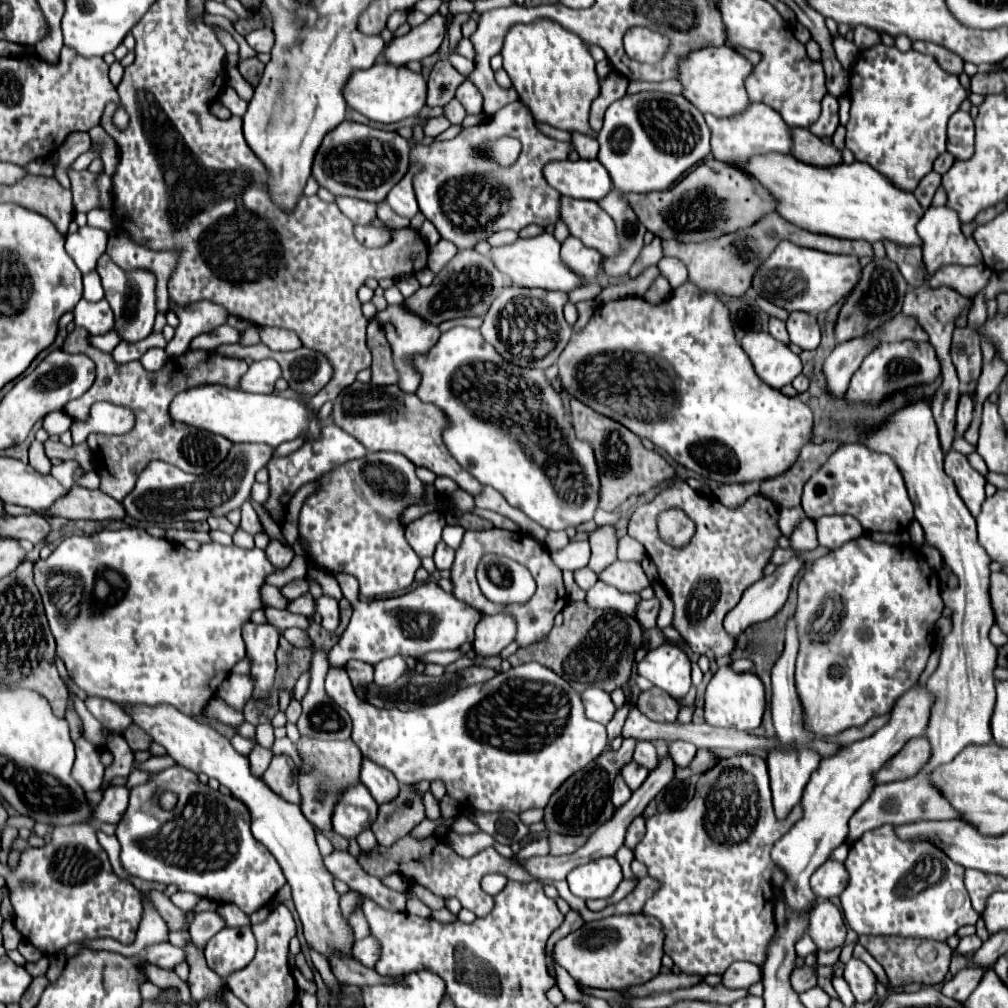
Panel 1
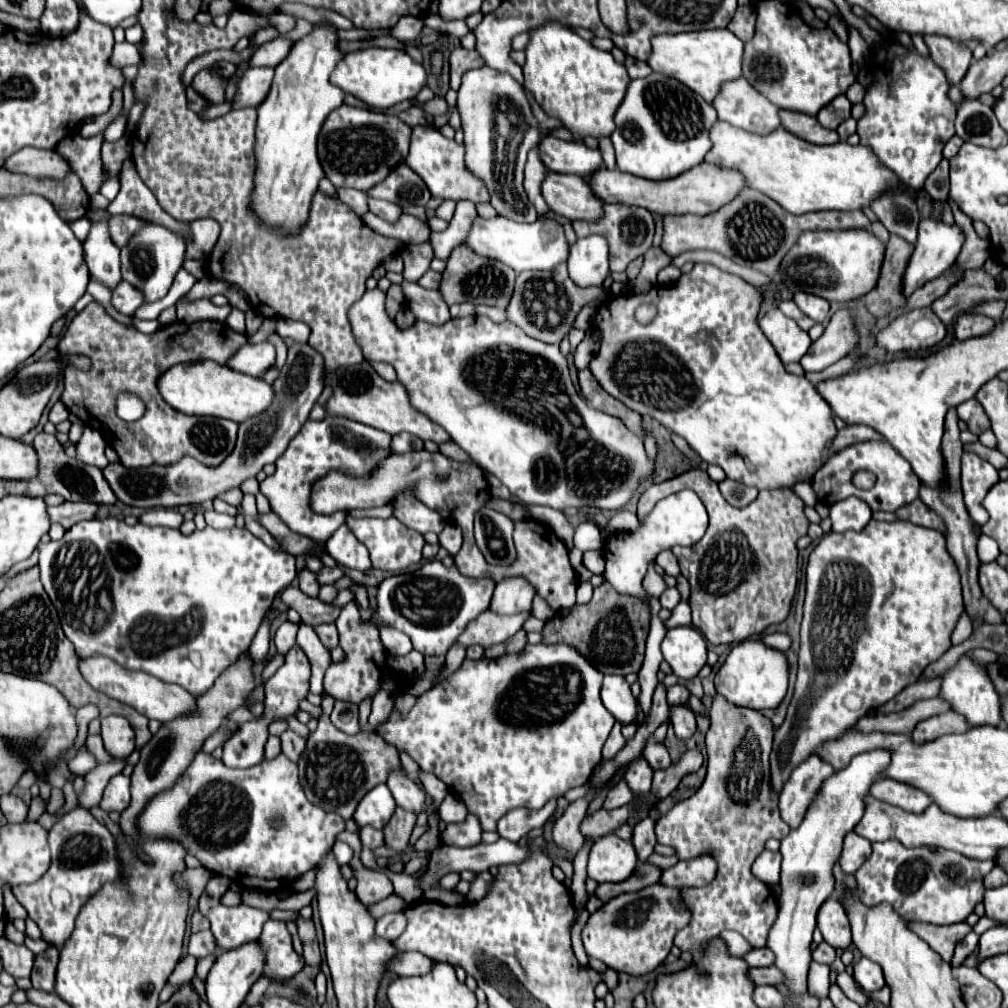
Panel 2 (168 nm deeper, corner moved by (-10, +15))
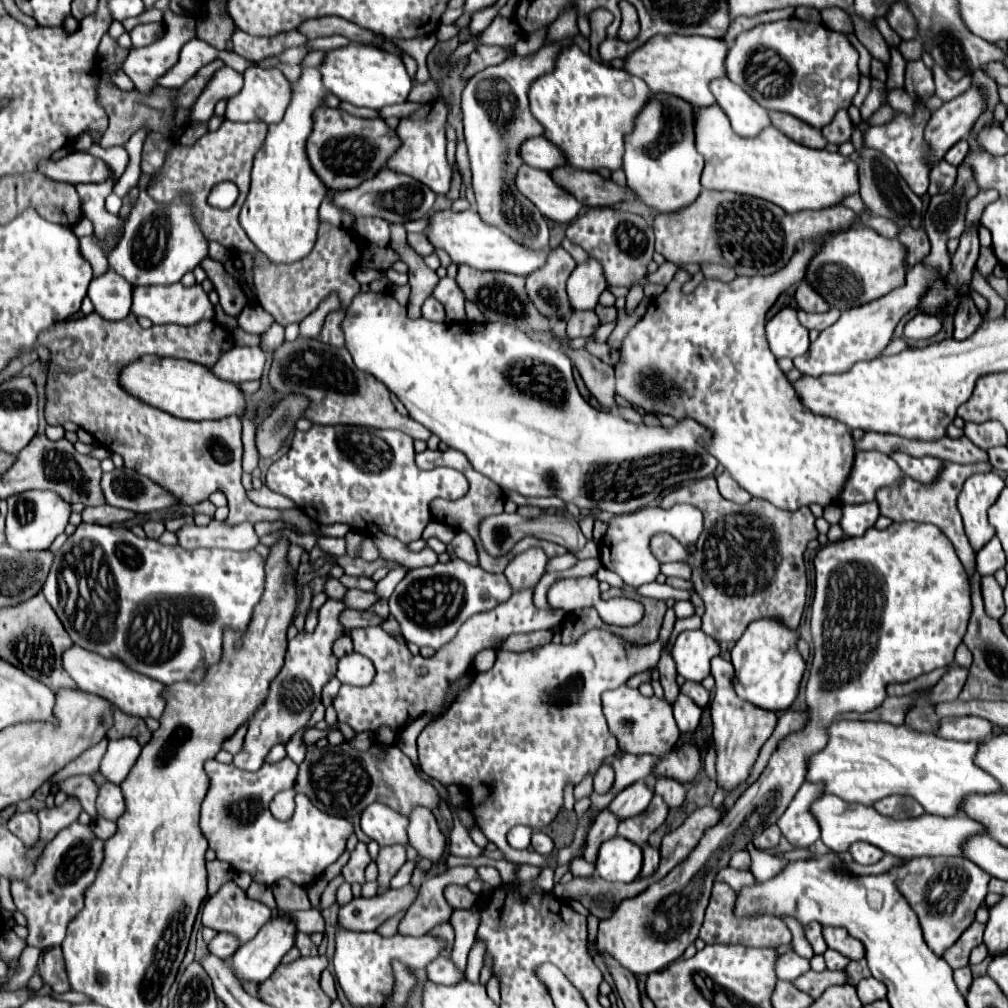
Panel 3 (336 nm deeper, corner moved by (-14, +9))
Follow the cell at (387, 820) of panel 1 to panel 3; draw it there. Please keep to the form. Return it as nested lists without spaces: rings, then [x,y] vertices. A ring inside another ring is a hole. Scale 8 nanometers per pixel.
[[[402,845],[382,847],[376,865],[378,865],[378,895],[390,889],[390,879],[398,873],[398,869],[406,863],[406,851]]]

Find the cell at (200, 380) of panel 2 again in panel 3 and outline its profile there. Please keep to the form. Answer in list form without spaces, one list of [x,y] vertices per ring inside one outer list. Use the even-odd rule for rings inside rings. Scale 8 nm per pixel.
[[[144,355],[132,361],[128,367],[122,369],[120,385],[128,389],[128,395],[148,405],[154,405],[156,409],[172,413],[174,417],[180,419],[214,421],[228,415],[242,415],[244,411],[244,395],[238,389],[238,385],[218,379],[204,365],[192,361],[180,361],[174,357]]]

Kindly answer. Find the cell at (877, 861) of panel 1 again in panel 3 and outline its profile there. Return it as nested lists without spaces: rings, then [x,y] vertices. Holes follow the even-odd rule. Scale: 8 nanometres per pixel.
[[[914,857],[906,865],[892,869],[890,873],[896,877],[900,893],[908,899],[910,907],[920,917],[924,939],[938,957],[942,957],[944,951],[948,951],[948,947],[952,947],[952,943],[956,943],[956,939],[974,923],[976,909],[984,903],[990,881],[990,875],[986,871],[964,857]]]

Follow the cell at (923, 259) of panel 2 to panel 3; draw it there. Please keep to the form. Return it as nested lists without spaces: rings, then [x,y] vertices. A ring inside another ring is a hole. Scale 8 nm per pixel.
[[[916,263],[916,267],[912,267],[908,271],[906,283],[902,287],[890,291],[888,295],[884,295],[884,297],[880,297],[876,301],[870,301],[866,305],[842,311],[840,319],[834,325],[830,325],[828,329],[824,329],[820,333],[820,337],[814,343],[810,343],[810,349],[802,357],[794,359],[794,367],[802,375],[818,377],[818,375],[824,375],[824,373],[848,371],[858,361],[876,359],[878,355],[882,355],[882,351],[890,343],[892,331],[898,325],[898,321],[918,305],[920,297],[930,287],[934,277],[936,277],[934,269],[926,267],[924,263]]]

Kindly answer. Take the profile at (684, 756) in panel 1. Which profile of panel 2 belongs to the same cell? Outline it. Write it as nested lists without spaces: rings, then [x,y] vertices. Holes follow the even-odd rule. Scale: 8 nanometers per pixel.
[[[676,705],[672,707],[672,725],[678,739],[690,739],[696,733],[696,715],[690,709]]]

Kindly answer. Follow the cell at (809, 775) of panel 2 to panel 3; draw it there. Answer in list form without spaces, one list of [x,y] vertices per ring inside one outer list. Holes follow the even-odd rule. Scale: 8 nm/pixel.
[[[804,783],[796,793],[796,797],[792,799],[792,803],[788,805],[788,809],[784,811],[784,815],[778,819],[782,835],[798,849],[808,849],[808,845],[820,839],[820,827],[810,813],[812,801],[816,801],[820,795],[822,795],[822,785]]]

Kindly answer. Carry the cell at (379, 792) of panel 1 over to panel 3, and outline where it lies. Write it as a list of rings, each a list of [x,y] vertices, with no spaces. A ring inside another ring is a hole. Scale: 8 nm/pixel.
[[[416,807],[416,811],[412,811],[408,837],[420,859],[430,859],[432,863],[442,861],[446,851],[446,837],[440,831],[430,809]]]

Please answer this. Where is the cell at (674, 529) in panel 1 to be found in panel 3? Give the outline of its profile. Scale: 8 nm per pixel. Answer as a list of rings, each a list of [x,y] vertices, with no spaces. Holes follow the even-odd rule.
[[[674,505],[670,509],[662,507],[644,507],[636,513],[614,515],[608,519],[608,529],[598,543],[600,561],[606,569],[618,573],[628,585],[652,583],[660,573],[660,563],[650,551],[650,537],[654,533],[666,531],[672,537],[680,537],[682,545],[694,543],[702,533],[702,513],[690,505]]]

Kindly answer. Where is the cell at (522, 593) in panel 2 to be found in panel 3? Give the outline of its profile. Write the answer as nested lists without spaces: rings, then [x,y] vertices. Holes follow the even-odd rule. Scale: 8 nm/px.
[[[530,547],[528,551],[516,555],[508,563],[504,575],[508,577],[514,591],[518,591],[522,587],[534,587],[540,581],[540,577],[544,575],[546,561],[548,561],[548,557],[544,555],[544,551],[540,547]]]

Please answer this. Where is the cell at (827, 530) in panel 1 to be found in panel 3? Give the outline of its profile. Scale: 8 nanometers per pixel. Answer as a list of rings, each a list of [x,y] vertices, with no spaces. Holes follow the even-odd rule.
[[[858,503],[856,507],[842,507],[840,527],[848,537],[860,537],[866,529],[874,527],[876,519],[880,517],[878,503]]]

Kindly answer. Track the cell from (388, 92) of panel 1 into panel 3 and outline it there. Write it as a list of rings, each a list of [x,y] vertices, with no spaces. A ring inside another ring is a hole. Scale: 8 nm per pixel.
[[[350,43],[346,47],[328,51],[320,65],[320,75],[324,79],[324,87],[330,93],[356,107],[382,109],[384,105],[404,103],[412,89],[412,79],[408,77],[402,59],[370,45]]]

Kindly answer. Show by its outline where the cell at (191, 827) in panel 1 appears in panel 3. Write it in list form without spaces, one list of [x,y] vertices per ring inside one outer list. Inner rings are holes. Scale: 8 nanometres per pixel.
[[[286,757],[274,765],[264,763],[256,773],[212,759],[206,763],[206,773],[212,783],[202,803],[200,827],[218,859],[232,863],[236,871],[248,871],[254,881],[264,885],[288,877],[306,887],[344,853],[346,839],[354,831],[352,823],[316,809],[308,797],[296,793],[296,811],[288,821],[278,821],[270,813],[268,805],[274,795],[292,789],[296,783],[298,765],[292,759]]]

